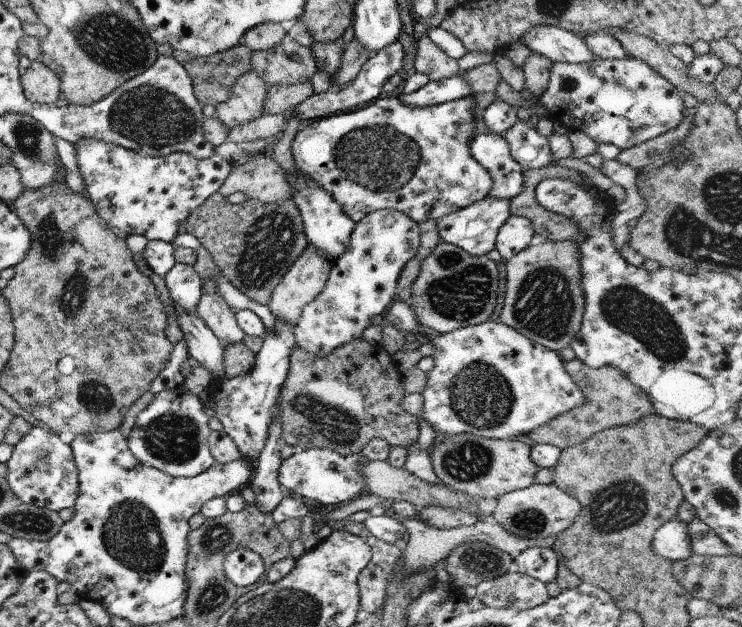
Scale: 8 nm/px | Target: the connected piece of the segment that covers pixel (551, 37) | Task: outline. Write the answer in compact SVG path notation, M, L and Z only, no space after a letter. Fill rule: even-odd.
M533 26L533 28L529 28L523 36L519 36L518 42L524 44L531 53L545 56L545 58L551 60L551 63L589 64L589 62L593 62L596 58L596 56L593 56L593 54L587 50L585 42L583 42L582 37L578 34L576 35L553 26Z

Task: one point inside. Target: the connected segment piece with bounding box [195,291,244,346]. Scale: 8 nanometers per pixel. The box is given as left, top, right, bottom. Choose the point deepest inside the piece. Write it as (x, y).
(212, 307)

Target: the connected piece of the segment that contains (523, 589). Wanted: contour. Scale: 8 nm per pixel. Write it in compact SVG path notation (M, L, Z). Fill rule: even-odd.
M505 572L497 578L480 582L477 597L485 607L525 610L543 604L548 599L545 585L519 572Z

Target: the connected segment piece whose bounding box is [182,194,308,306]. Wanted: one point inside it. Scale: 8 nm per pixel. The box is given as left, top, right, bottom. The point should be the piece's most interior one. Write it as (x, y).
(253, 244)

